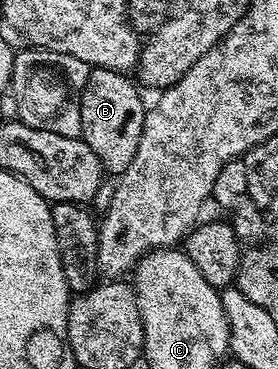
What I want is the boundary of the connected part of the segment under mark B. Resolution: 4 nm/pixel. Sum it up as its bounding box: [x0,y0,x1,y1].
[80,69,148,176]

